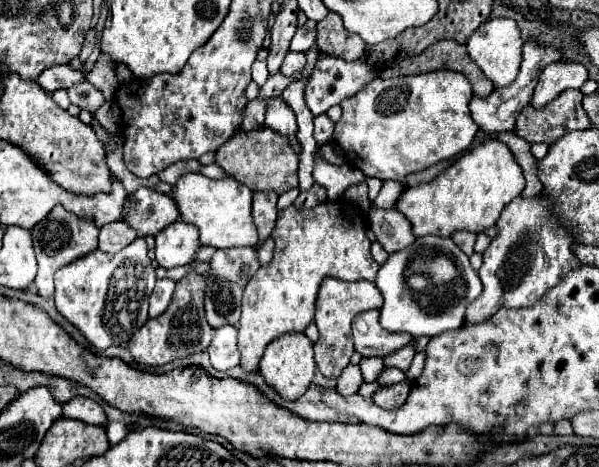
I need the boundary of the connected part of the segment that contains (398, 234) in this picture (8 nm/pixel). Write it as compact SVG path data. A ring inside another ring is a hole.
M372 208L368 214L368 224L374 230L376 240L388 254L394 254L414 242L410 222L406 222L406 218L398 210Z

